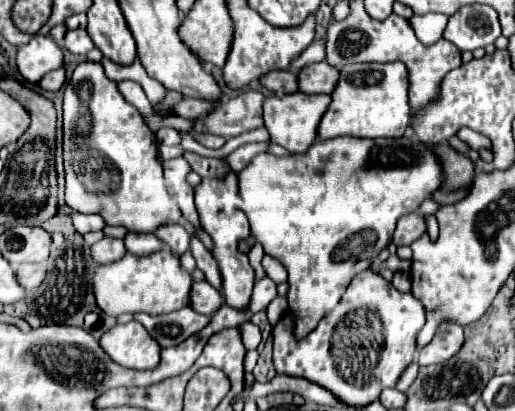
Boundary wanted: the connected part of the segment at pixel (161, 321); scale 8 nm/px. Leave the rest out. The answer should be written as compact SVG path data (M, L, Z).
M189 306L171 314L133 314L133 318L147 328L147 332L161 344L161 348L181 344L185 338L199 332L209 322L209 316L197 314Z

